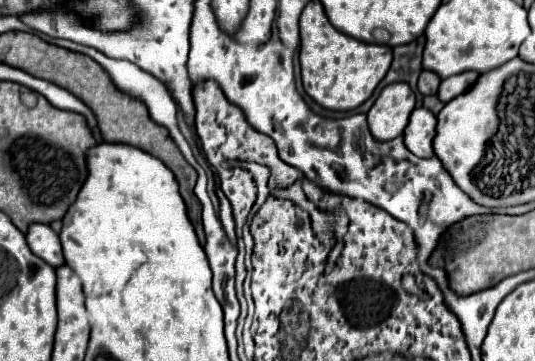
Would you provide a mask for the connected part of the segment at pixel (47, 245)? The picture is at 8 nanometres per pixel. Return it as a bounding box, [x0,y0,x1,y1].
[26,223,64,267]

